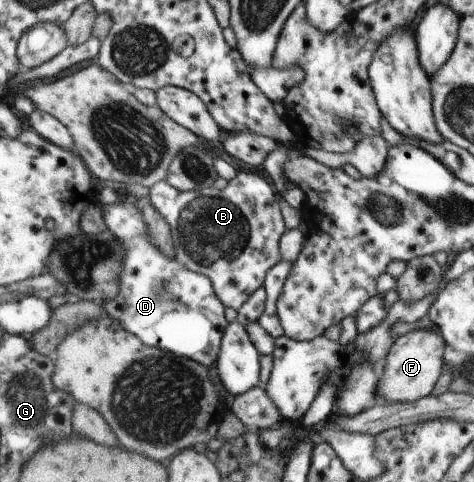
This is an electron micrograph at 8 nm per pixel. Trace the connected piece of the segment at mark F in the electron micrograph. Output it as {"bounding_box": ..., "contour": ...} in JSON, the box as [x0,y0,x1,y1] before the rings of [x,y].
{"bounding_box":[375,330,445,404],"contour":[[[413,330],[397,337],[395,344],[387,353],[383,374],[379,377],[375,398],[377,402],[397,404],[415,402],[429,396],[445,370],[443,335],[435,330]]]}

